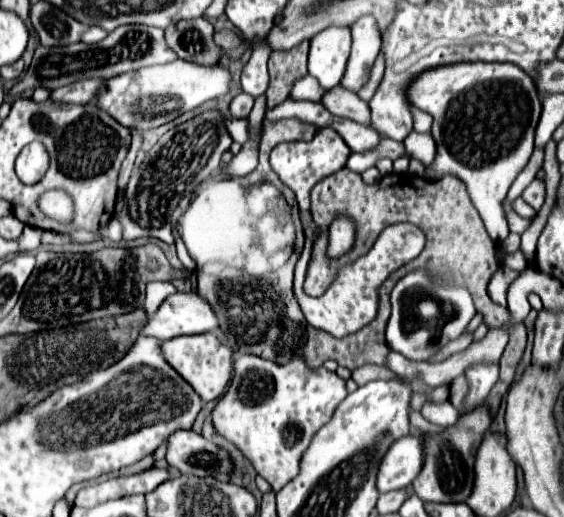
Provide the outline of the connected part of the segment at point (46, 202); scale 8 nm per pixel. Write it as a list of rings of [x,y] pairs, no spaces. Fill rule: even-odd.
[[[50,189],[50,191],[42,193],[38,197],[38,207],[46,217],[56,219],[60,223],[70,223],[74,217],[72,197],[62,189]]]

